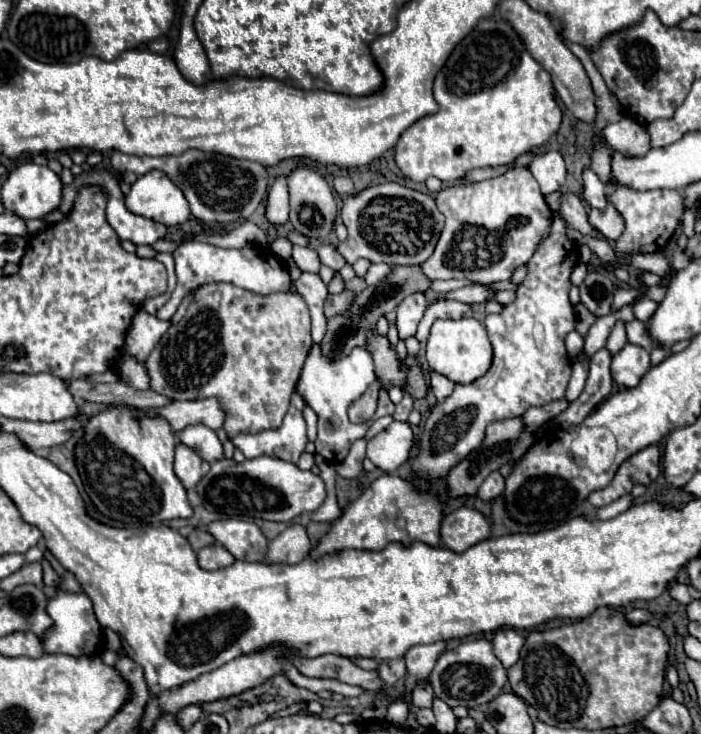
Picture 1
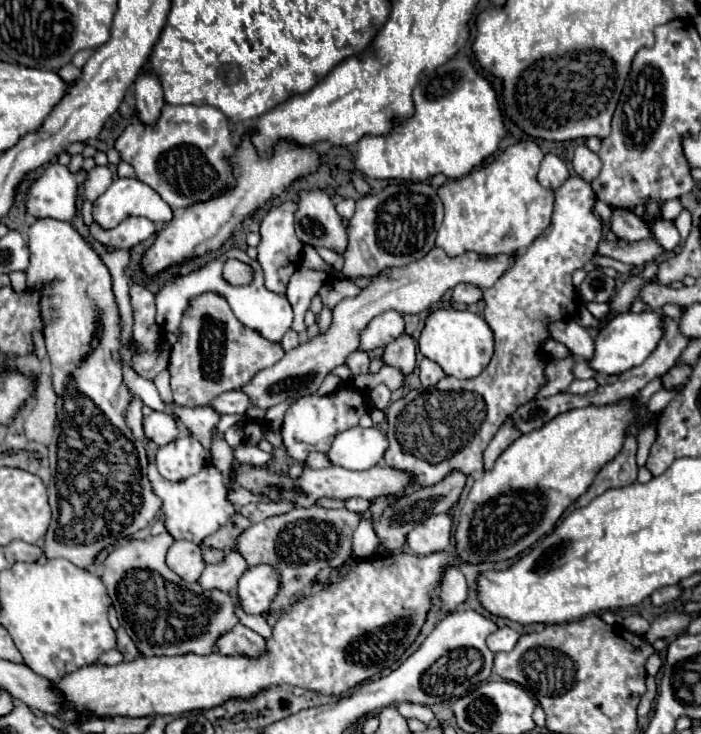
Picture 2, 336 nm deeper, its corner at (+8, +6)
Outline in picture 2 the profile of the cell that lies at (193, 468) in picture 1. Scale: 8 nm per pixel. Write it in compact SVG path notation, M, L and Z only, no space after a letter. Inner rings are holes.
M180 435L156 453L156 467L168 481L182 481L196 475L206 461L206 449L192 435Z

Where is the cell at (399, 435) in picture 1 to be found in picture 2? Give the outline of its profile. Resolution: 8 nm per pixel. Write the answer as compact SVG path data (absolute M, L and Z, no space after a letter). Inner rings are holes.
M352 427L336 435L326 457L330 459L332 465L352 471L364 471L368 467L382 463L386 447L388 439L380 429Z

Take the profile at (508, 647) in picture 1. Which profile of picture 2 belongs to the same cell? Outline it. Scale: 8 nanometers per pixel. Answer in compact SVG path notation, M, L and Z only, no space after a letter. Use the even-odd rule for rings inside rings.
M500 627L498 631L494 631L490 637L488 637L488 649L492 653L498 653L498 651L512 651L516 641L518 641L518 633L510 627Z

